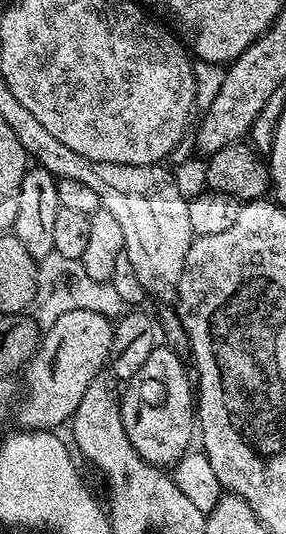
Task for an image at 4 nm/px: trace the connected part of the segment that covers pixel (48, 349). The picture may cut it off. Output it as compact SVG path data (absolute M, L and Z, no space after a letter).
M71 310L66 314L60 314L56 318L50 329L44 332L41 337L38 349L35 350L34 356L30 359L29 364L24 369L24 377L26 376L26 397L19 399L16 404L16 412L18 408L18 425L17 427L22 430L58 430L58 427L65 425L67 421L73 417L76 406L80 406L80 398L84 398L84 390L88 390L88 386L92 386L92 382L99 379L100 373L98 372L107 367L110 351L112 350L112 338L114 337L114 324L111 317L105 316L100 313L93 313L92 310Z

